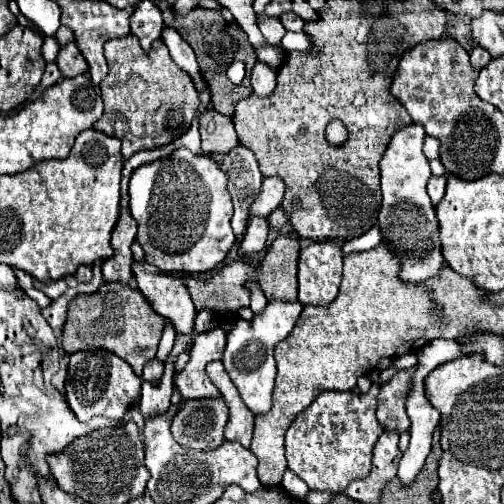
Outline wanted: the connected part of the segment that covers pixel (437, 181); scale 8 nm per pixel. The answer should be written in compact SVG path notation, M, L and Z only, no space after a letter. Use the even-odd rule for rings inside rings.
M431 176L431 180L427 182L427 192L429 192L433 204L437 204L443 198L445 184L447 184L447 178L445 176Z

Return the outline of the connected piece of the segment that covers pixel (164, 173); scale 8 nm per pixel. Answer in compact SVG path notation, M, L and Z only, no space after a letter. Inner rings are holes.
M177 148L165 158L139 166L129 180L129 198L129 212L139 226L137 242L145 252L145 262L163 274L189 276L211 272L227 258L235 244L235 234L229 224L233 216L233 204L227 192L227 176L211 156L193 154L187 148Z

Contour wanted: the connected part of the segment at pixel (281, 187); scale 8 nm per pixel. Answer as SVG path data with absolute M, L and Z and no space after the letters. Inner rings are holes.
M263 178L263 188L259 198L251 206L251 216L267 218L275 208L281 206L285 194L285 184L281 178Z

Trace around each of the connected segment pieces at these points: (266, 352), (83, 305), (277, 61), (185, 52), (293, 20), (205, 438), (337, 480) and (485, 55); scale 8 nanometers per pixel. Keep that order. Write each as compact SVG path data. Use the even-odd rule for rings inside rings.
M269 300L265 310L255 314L251 322L239 320L227 334L223 364L233 384L237 386L241 400L247 404L247 408L253 414L265 414L271 410L271 394L275 388L275 374L277 374L273 350L281 340L285 340L291 334L291 330L299 320L301 310L303 310L303 304L299 304L297 300L295 302Z
M103 282L97 292L77 294L69 302L61 344L67 354L73 354L77 350L93 350L93 348L113 352L115 356L131 364L133 372L141 376L145 362L153 360L157 354L157 344L161 340L163 324L165 318L153 312L153 308L147 304L139 288L119 282Z
M261 46L261 48L257 48L255 50L257 52L257 60L259 62L263 62L263 64L267 64L269 68L273 68L275 72L279 70L279 66L281 66L281 62L283 62L283 50L281 50L281 46Z
M165 28L163 34L161 34L161 40L163 40L165 46L169 48L169 54L171 54L173 62L191 76L197 92L207 90L207 82L203 80L203 76L201 76L201 72L199 72L195 52L193 52L193 48L183 40L183 36L179 36L179 32L177 32L175 28Z
M285 12L281 16L281 24L285 26L285 30L291 30L291 32L301 32L305 26L305 22L295 12Z
M223 398L187 400L171 422L171 434L183 448L207 450L223 444L229 408Z
M415 353L404 354L392 361L388 370L380 373L381 384L373 384L367 394L353 392L323 392L313 400L309 408L305 408L289 426L285 436L287 462L289 470L293 470L311 490L329 490L341 492L353 480L365 478L371 472L373 446L377 438L383 434L381 424L375 418L377 408L377 392L397 372L417 364Z
M475 46L475 48L471 50L471 66L473 66L475 70L485 68L485 64L487 64L489 60L491 60L489 52L487 52L487 50L483 50L481 46Z

